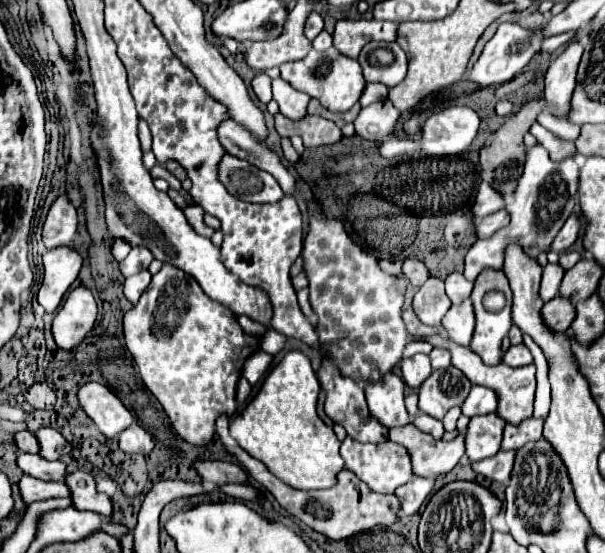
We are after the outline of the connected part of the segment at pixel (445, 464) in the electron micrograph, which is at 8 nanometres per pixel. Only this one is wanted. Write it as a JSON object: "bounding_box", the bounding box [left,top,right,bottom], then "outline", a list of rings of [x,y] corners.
{"bounding_box":[389,424,465,476],"outline":[[[405,424],[389,430],[389,438],[403,444],[411,452],[413,472],[417,476],[439,476],[455,468],[465,454],[465,432],[459,432],[453,440],[435,440],[421,432],[415,424]]]}

